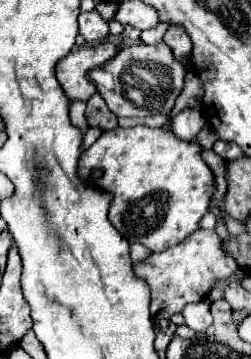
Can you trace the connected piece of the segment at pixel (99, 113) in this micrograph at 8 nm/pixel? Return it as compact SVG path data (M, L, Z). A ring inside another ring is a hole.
M97 93L87 101L85 117L91 127L99 127L103 131L117 127L117 117L109 111L109 107L105 107L105 101Z

